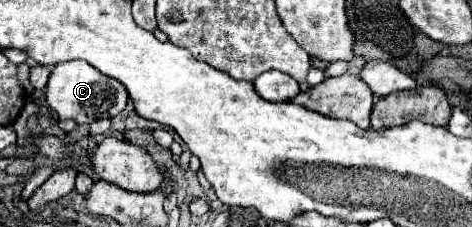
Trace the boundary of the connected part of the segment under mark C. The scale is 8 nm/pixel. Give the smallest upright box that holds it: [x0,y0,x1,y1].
[45,60,129,126]

